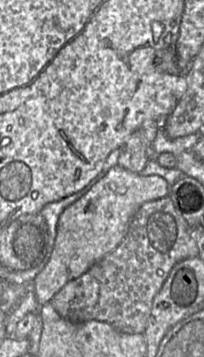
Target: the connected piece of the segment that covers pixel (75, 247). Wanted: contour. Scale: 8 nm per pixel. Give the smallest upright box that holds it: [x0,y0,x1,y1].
[34,165,170,307]

